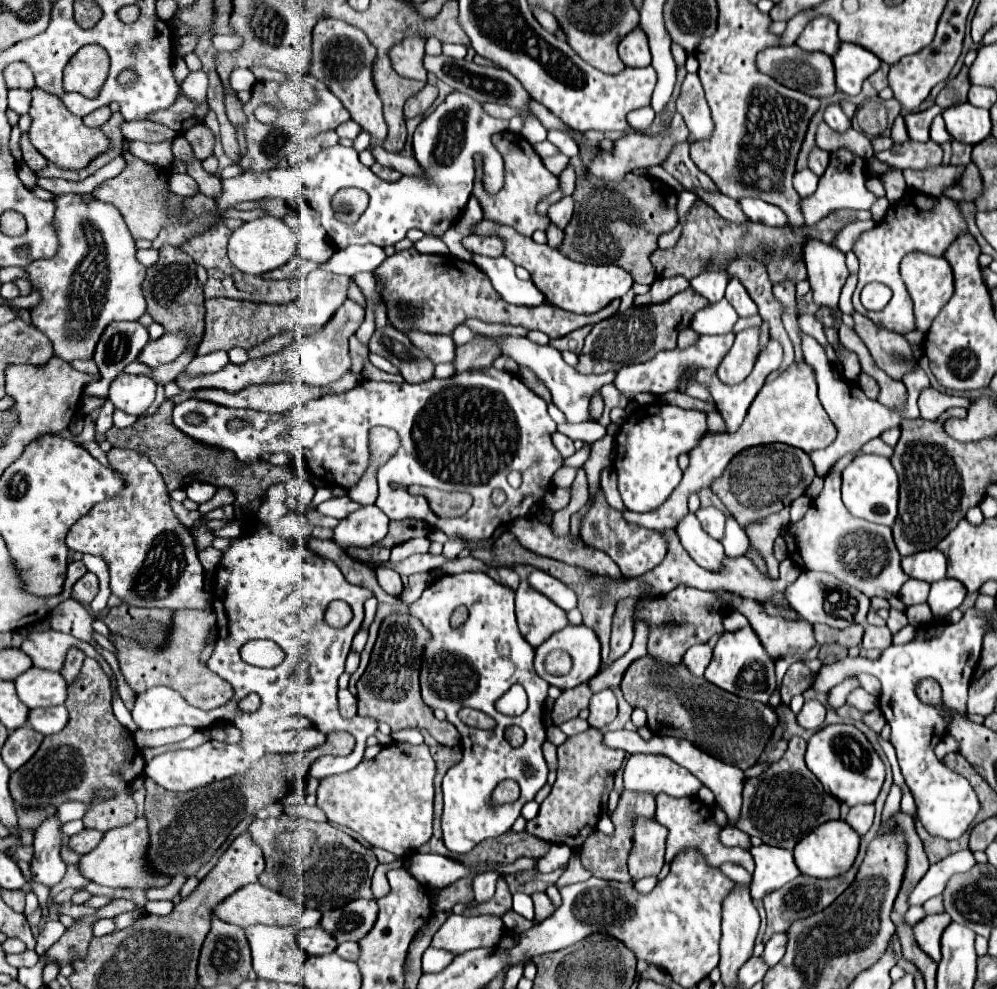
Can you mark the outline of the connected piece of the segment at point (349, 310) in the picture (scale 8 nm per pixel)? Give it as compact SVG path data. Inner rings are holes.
M347 299L335 315L329 319L329 323L313 335L307 337L297 337L285 353L277 353L277 357L263 357L263 359L253 359L247 361L245 365L233 365L227 363L221 371L201 375L201 377L181 377L177 385L185 391L195 391L195 389L223 389L223 391L241 391L243 387L249 385L263 385L263 383L281 383L281 381L305 381L309 385L329 385L337 381L343 373L349 371L351 359L349 359L349 337L359 329L359 325L365 319L365 309Z

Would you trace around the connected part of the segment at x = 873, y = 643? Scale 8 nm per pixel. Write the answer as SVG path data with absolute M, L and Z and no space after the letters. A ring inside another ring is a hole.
M867 625L865 627L865 637L863 637L863 647L865 649L881 649L885 651L891 645L891 631L887 627L875 627L875 625Z

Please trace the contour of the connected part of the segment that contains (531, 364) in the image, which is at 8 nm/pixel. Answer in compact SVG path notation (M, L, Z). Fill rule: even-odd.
M505 337L501 341L501 349L505 355L513 357L519 365L527 365L531 371L537 373L537 377L549 387L551 395L553 395L553 403L565 413L569 423L583 423L589 421L589 399L601 389L601 385L605 385L607 381L611 381L615 377L613 371L605 373L605 375L581 375L577 373L573 367L569 367L561 353L551 347L551 345L535 345L531 343L527 337Z

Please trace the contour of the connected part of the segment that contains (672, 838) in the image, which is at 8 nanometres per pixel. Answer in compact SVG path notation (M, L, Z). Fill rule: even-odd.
M661 795L655 799L657 801L657 821L661 825L667 827L669 835L667 835L667 853L665 853L665 863L671 863L675 853L679 853L681 849L699 849L705 859L709 861L709 865L713 867L721 867L723 863L735 863L741 865L743 869L747 869L749 873L753 873L753 857L747 849L741 847L725 847L719 841L719 831L721 827L715 823L711 809L697 797L669 797L669 795Z

